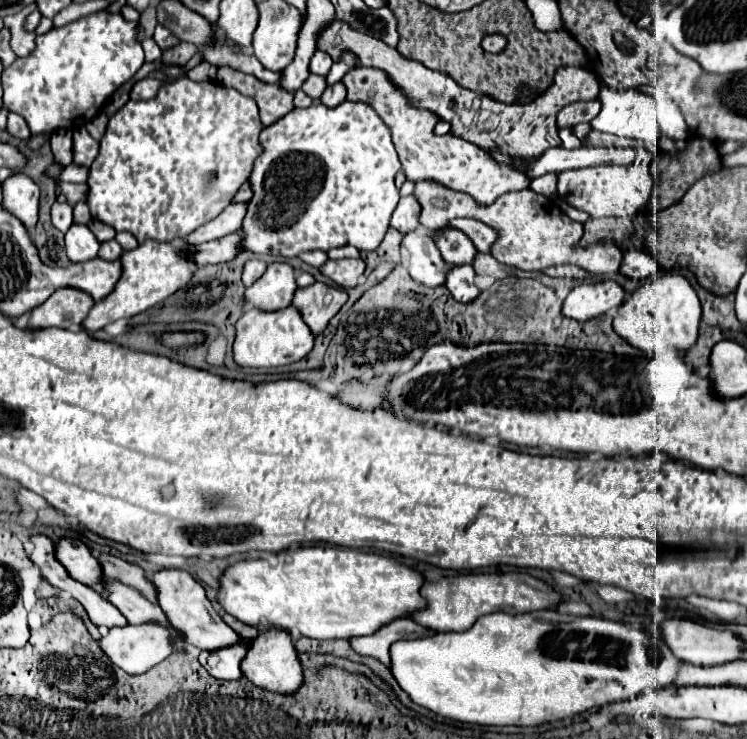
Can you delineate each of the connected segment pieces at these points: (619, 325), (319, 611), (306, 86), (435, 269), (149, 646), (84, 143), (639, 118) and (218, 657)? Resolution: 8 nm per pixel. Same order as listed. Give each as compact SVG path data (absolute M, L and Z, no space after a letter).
M665 274L659 278L649 278L639 290L629 296L629 300L619 306L617 314L619 318L613 320L613 328L631 346L643 352L653 352L653 348L689 350L697 340L701 304L695 290L683 276Z
M297 548L289 552L279 552L277 558L265 560L243 560L225 570L221 576L221 590L225 594L221 606L225 612L249 626L271 626L281 630L299 628L307 638L315 640L335 640L335 638L355 638L377 632L379 628L391 624L393 620L411 616L425 608L425 598L421 596L421 586L425 578L415 570L391 556L381 556L373 552L349 550L349 548Z
M309 74L309 78L303 82L303 86L301 86L301 90L307 94L307 96L311 96L313 100L319 100L321 98L321 94L323 94L323 90L325 90L325 78L323 76L315 76L315 74Z
M429 232L403 234L403 246L409 252L411 278L427 288L443 286L449 266L443 262Z
M147 622L139 626L123 626L123 628L111 628L107 636L99 640L101 650L111 658L111 662L119 668L123 668L129 674L143 674L151 670L155 664L163 662L171 652L175 652L171 632L169 628L157 624L157 622Z
M79 128L73 134L73 144L73 164L89 168L99 154L99 142L85 128Z
M601 82L597 100L601 102L601 112L591 122L595 130L637 140L651 136L651 122L655 118L651 96L635 88L615 90Z
M227 646L215 652L201 652L199 662L215 678L237 680L243 676L239 666L245 654L247 654L247 646Z

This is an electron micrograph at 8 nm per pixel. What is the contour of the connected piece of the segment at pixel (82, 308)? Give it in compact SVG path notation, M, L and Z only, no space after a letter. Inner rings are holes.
M57 290L47 302L31 310L27 328L75 330L93 306L93 298L81 290Z

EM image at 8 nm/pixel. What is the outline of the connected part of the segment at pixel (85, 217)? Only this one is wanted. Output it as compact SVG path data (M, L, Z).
M79 202L73 206L73 220L74 223L88 224L92 217L89 212L89 208L85 202Z

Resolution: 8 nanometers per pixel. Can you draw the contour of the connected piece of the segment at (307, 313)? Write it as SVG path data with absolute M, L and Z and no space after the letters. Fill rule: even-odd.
M323 282L299 288L293 298L293 306L301 312L303 322L315 336L327 328L329 320L341 310L345 302L347 302L347 292L343 288L327 286Z

